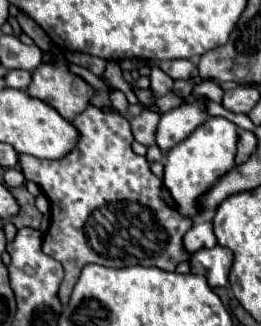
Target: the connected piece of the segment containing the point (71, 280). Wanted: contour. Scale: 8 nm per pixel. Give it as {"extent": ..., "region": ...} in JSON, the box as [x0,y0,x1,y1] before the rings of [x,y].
{"extent":[20,105,192,305],"region":[[[88,105],[88,109],[80,113],[72,123],[80,131],[80,141],[76,149],[64,159],[46,161],[32,155],[20,155],[20,167],[26,181],[38,183],[44,195],[50,199],[52,223],[46,231],[46,237],[42,239],[42,251],[64,267],[64,279],[58,291],[58,299],[62,301],[62,305],[68,303],[80,269],[88,263],[100,263],[104,267],[144,265],[174,271],[180,261],[188,259],[188,251],[184,249],[182,239],[192,227],[190,217],[180,215],[160,197],[160,179],[152,175],[148,159],[132,151],[134,135],[126,117],[122,117],[120,113],[104,113],[102,109]]]}

